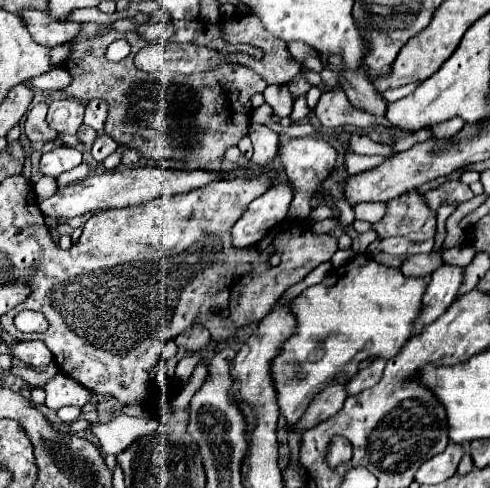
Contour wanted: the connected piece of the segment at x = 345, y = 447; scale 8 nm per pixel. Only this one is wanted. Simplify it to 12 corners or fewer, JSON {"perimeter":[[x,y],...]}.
{"perimeter":[[333,437],[327,447],[329,467],[337,469],[353,457],[347,439]]}

